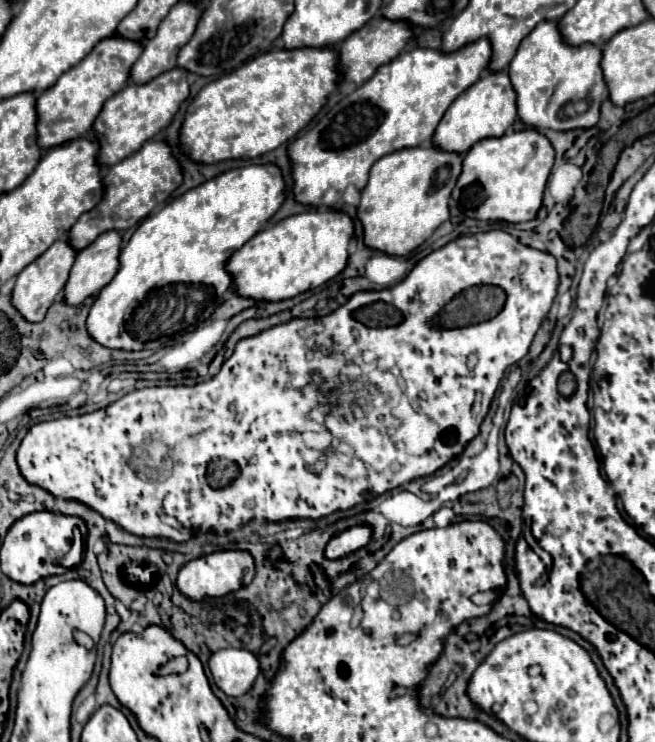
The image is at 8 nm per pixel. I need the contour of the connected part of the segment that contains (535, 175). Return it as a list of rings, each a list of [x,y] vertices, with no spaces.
[[[521,129],[503,137],[481,139],[463,157],[463,171],[453,189],[453,199],[457,207],[473,219],[531,221],[543,203],[543,191],[553,161],[555,149],[537,129]]]

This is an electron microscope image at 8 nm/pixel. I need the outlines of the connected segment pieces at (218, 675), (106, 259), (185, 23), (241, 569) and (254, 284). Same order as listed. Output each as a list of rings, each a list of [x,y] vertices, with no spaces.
[[[221,649],[209,657],[215,685],[231,697],[247,693],[260,673],[256,655],[247,649]]]
[[[101,233],[93,245],[77,253],[75,265],[65,285],[65,301],[79,305],[91,295],[97,295],[117,273],[117,257],[121,253],[121,233]]]
[[[189,1],[177,3],[169,11],[169,15],[161,21],[161,25],[157,29],[157,35],[145,43],[145,49],[143,49],[141,57],[131,67],[131,79],[135,83],[147,83],[153,77],[157,77],[157,75],[173,69],[173,65],[177,63],[177,53],[185,45],[185,41],[189,41],[189,37],[193,37],[193,29],[197,29],[197,21],[201,19],[201,13],[203,11],[201,11],[199,5],[189,5]]]
[[[219,551],[183,565],[177,577],[177,587],[187,599],[203,601],[209,597],[223,597],[231,591],[239,591],[243,585],[251,583],[253,575],[255,575],[255,565],[253,557],[247,551]]]
[[[317,209],[291,215],[259,231],[227,261],[227,271],[233,275],[235,291],[243,297],[281,301],[331,281],[347,265],[347,247],[353,237],[353,229],[355,223],[347,213],[337,209]]]

